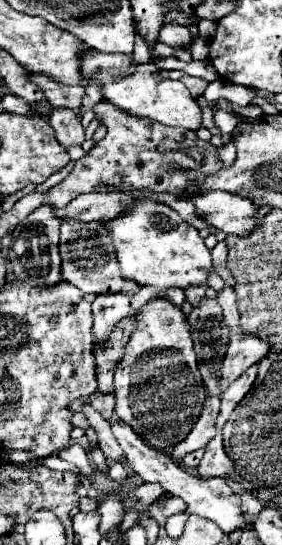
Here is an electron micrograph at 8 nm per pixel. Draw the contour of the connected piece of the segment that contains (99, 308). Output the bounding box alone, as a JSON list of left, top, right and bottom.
[93,294,131,340]

